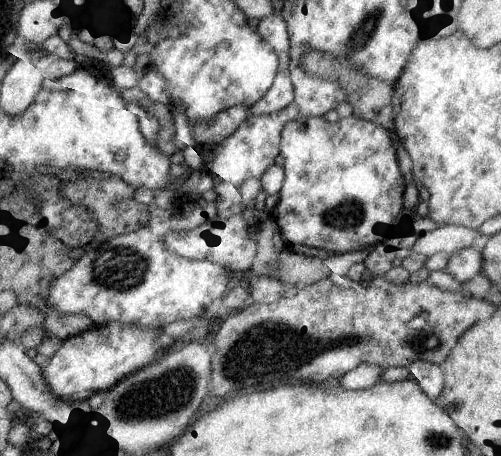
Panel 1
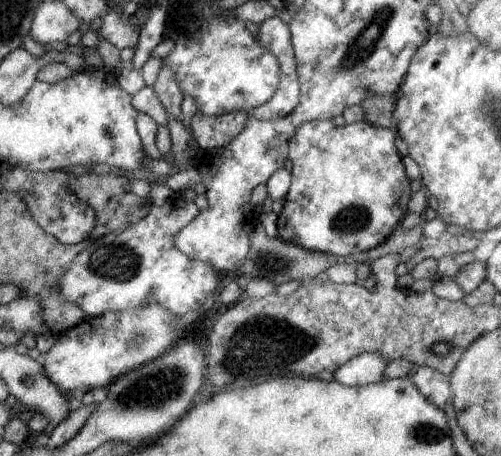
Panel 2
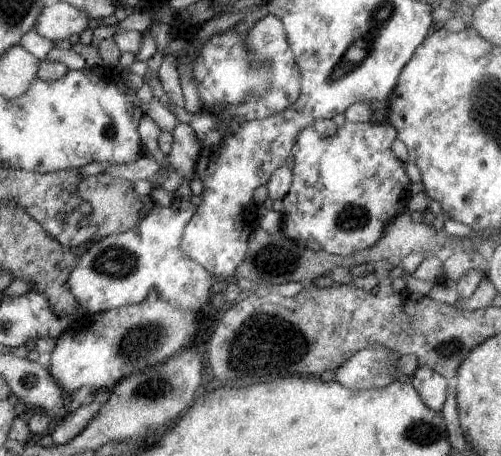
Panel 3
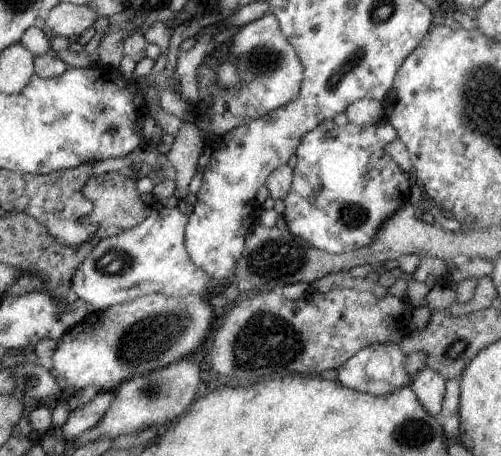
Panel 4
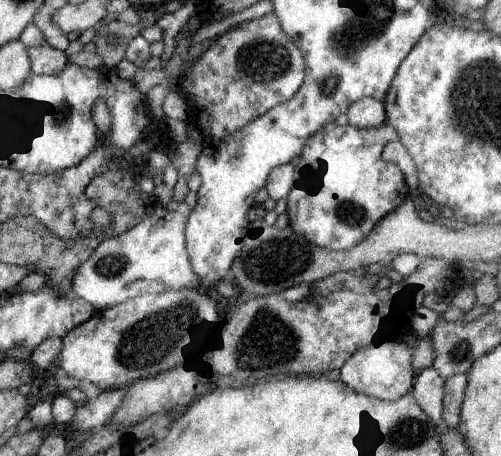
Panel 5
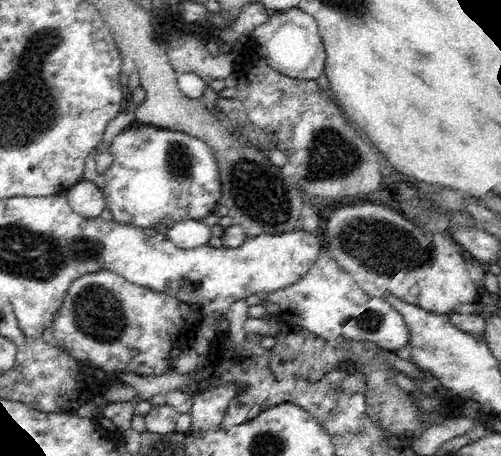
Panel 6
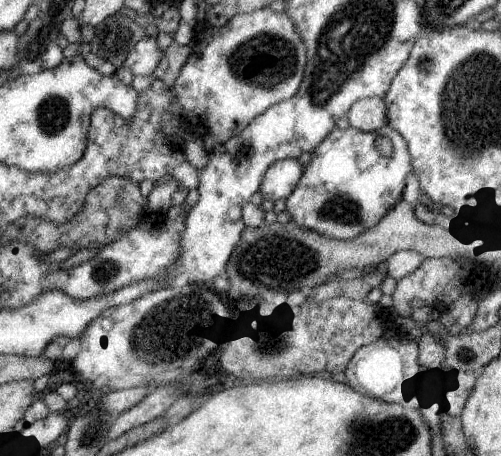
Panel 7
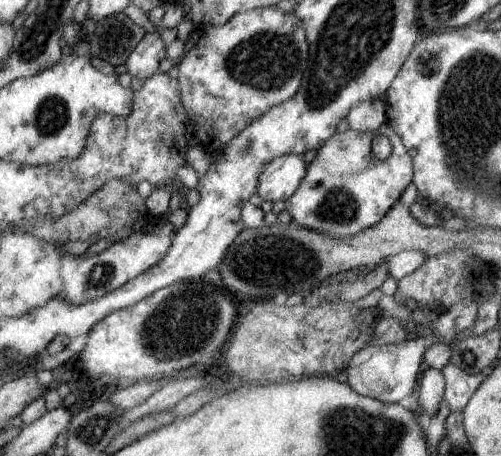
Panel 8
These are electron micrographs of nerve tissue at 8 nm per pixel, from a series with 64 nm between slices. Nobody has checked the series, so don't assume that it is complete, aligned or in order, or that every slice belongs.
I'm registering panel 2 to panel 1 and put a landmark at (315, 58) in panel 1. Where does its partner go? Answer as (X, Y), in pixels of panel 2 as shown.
(321, 63)

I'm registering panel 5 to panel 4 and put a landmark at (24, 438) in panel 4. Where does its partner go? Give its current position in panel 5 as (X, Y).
(24, 438)

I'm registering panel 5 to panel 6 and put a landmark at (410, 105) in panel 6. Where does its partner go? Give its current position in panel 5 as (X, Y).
(267, 436)

